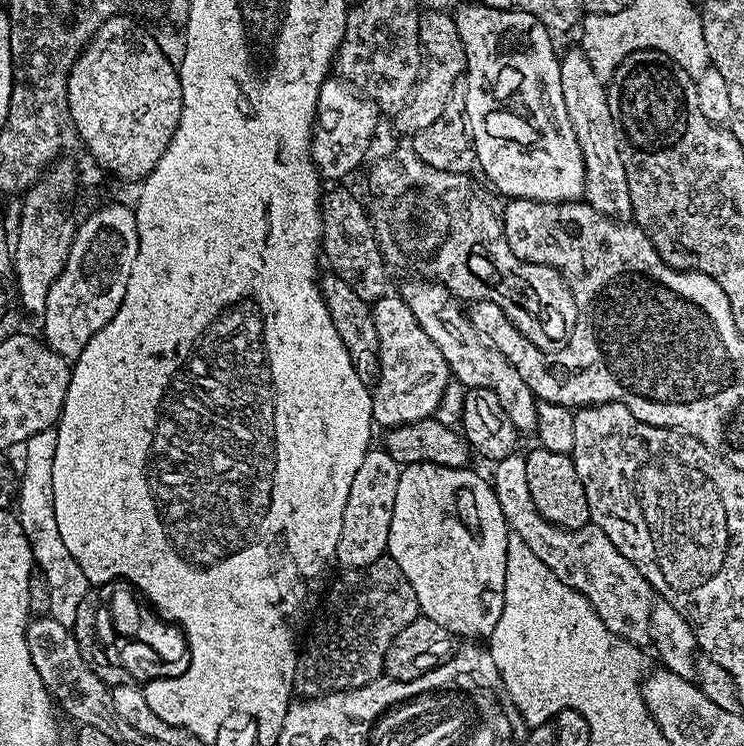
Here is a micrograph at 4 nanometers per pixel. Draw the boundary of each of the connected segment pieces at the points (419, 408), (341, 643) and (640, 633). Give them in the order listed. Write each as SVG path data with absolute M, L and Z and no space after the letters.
M385 294L381 300L371 305L374 330L378 330L378 354L380 355L380 377L376 379L372 393L372 419L381 429L397 428L410 422L427 420L435 417L438 402L442 402L442 394L450 383L450 373L446 358L442 358L442 350L430 342L426 330L418 326L418 318L410 314L410 306L398 294Z
M387 554L378 557L374 562L370 562L370 566L362 566L361 568L349 568L339 573L341 576L332 584L332 589L328 592L328 597L324 600L324 613L320 616L320 621L316 624L316 629L308 636L308 641L303 641L302 647L299 649L296 658L296 682L295 691L301 697L311 698L313 696L323 696L325 692L331 690L333 692L347 692L350 688L368 688L376 679L381 679L384 671L384 655L390 646L390 642L394 642L394 638L398 634L398 630L406 630L406 626L410 626L410 622L414 622L416 617L420 615L420 607L418 606L418 598L414 594L414 586L410 586L410 582L406 582L406 574L402 574L398 562L394 562L394 558Z
M513 454L495 461L493 468L496 469L490 475L490 483L514 535L522 538L522 542L526 542L526 546L534 550L534 555L546 562L563 584L587 598L614 635L637 646L647 645L652 634L654 593L638 566L634 566L634 562L630 562L630 558L626 558L626 554L622 554L595 524L589 522L582 528L559 528L542 518L534 506L534 498L530 498L530 486L526 486L523 455Z

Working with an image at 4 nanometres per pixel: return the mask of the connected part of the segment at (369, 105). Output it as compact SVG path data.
M329 78L322 82L312 130L312 161L325 181L343 181L340 180L343 176L350 175L363 162L376 136L376 123L380 119L382 116L376 104L367 96L360 95L351 84L340 78Z

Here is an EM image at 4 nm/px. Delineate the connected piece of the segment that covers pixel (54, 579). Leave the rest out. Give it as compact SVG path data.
M55 427L38 430L24 441L24 472L18 476L18 499L14 508L22 530L28 539L35 567L46 578L46 586L50 590L50 606L47 615L60 622L62 626L72 628L74 618L78 615L78 602L86 598L90 585L86 574L82 574L82 566L74 562L74 554L66 550L62 543L62 534L58 534L58 522L54 518L54 450L58 450L58 438Z

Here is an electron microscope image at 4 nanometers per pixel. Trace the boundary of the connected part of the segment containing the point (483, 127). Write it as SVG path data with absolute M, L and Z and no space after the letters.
M482 2L461 3L455 9L454 19L466 50L462 88L468 132L472 135L479 171L484 171L489 180L487 183L504 198L541 200L551 204L579 201L584 195L582 150L576 144L574 130L568 121L566 102L562 102L560 56L552 45L553 33L541 20L534 18L534 14L518 12L514 8L491 8Z

